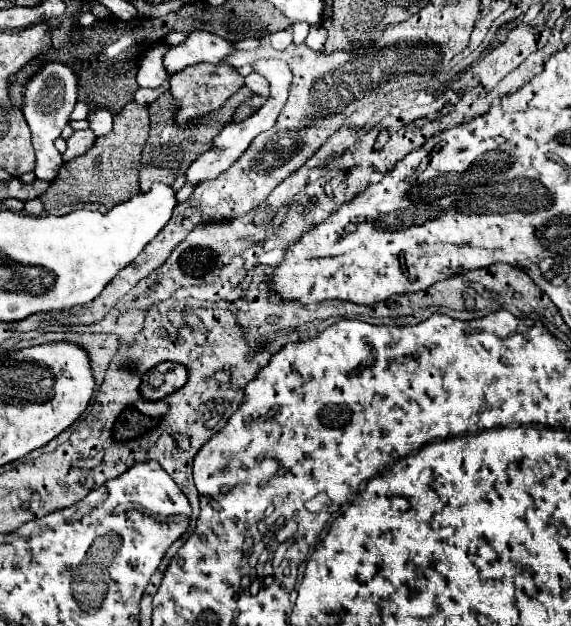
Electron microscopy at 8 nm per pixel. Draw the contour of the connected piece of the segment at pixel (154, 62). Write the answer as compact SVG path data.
M157 43L153 47L149 47L141 59L139 71L137 71L137 83L139 87L151 87L157 89L163 85L165 77L165 69L161 65L161 57L165 55L167 45L165 43Z

